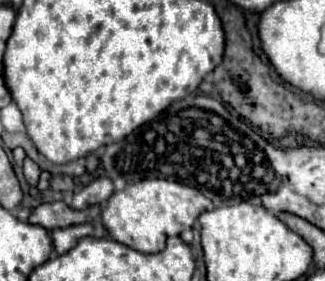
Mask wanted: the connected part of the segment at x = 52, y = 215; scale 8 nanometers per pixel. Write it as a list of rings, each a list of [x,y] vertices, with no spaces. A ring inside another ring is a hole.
[[[59,200],[59,202],[37,206],[31,212],[29,222],[43,226],[47,230],[55,230],[55,228],[67,228],[73,224],[83,224],[87,222],[87,214],[83,210],[71,210],[67,202]]]

